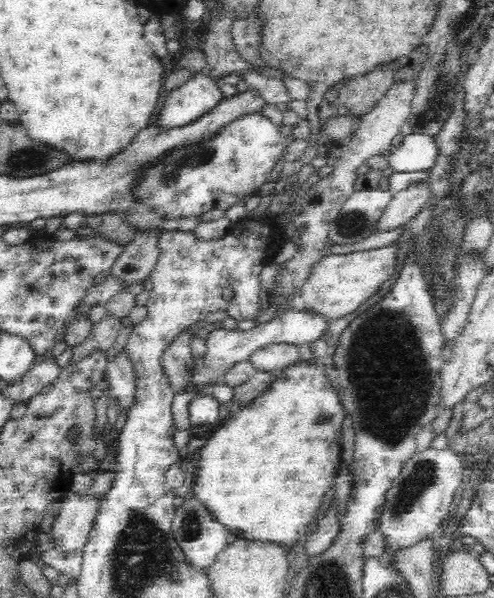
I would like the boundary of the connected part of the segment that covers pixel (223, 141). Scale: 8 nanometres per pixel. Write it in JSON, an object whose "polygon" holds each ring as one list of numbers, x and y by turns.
{"polygon":[[262,113,244,115,240,119,228,123,212,139,196,145,178,147,160,164,144,171,143,179,136,185,136,194,142,203,152,205,152,209,162,217,180,219,183,217,200,216,212,209,227,210,244,194,257,194,256,189,268,181,272,169,282,159,282,152,288,143,280,133,279,126,273,124]]}

